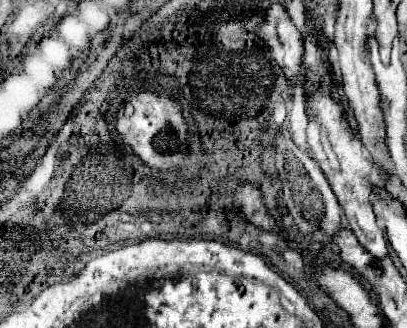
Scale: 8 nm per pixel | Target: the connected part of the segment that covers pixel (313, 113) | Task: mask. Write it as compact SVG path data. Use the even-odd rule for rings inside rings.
M316 30L316 32L310 32L308 36L304 34L304 58L302 58L302 66L304 66L304 74L306 74L306 84L304 84L304 104L306 104L306 116L308 116L308 144L312 148L312 152L316 154L318 162L320 162L320 168L324 170L324 174L328 176L330 184L332 184L332 190L342 206L342 212L344 212L344 220L346 224L352 228L352 232L356 234L358 242L372 254L376 256L376 260L382 260L386 256L386 240L384 240L384 232L378 228L376 224L376 218L374 218L374 210L372 210L372 162L368 160L366 156L366 150L358 138L358 132L352 130L350 122L346 120L346 104L342 100L334 100L332 98L332 86L334 86L334 78L336 76L336 66L330 62L330 60L322 60L322 50L326 52L326 58L328 58L328 52L330 52L330 46L318 46L318 42L322 44L330 44L330 38L324 30Z

